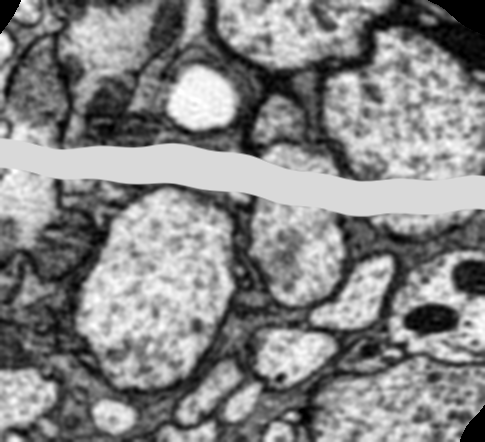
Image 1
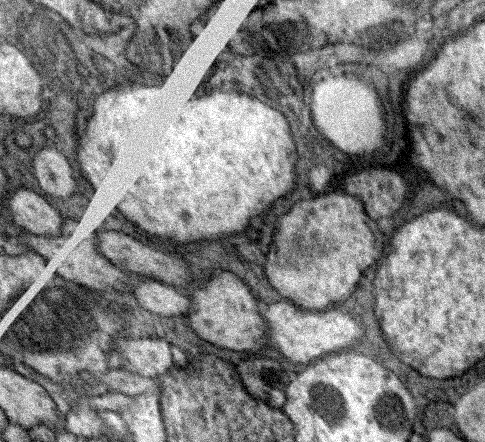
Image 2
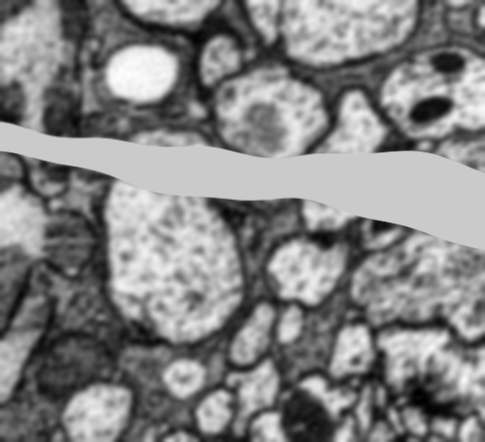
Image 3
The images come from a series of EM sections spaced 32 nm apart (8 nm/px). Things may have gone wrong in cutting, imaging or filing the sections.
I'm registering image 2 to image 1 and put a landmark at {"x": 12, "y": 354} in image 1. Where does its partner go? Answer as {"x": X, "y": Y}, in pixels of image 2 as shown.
{"x": 42, "y": 57}

